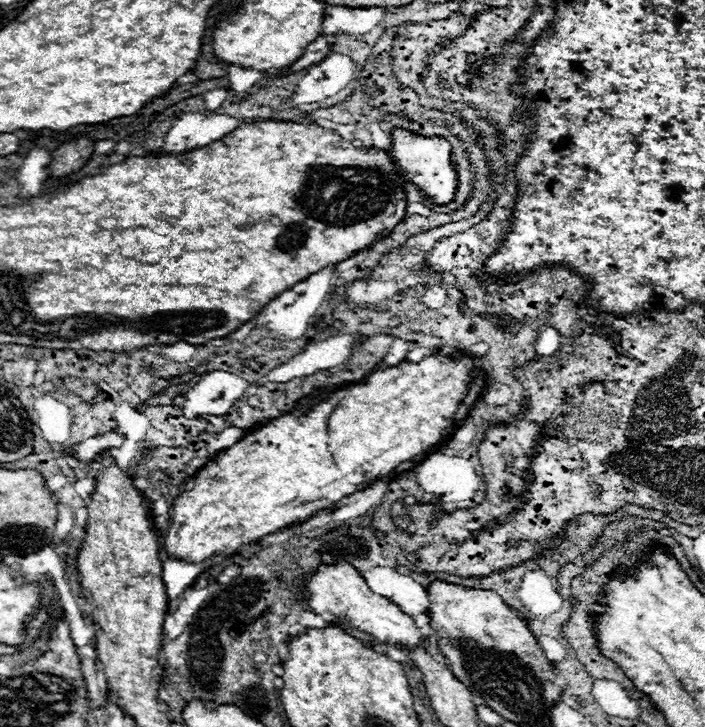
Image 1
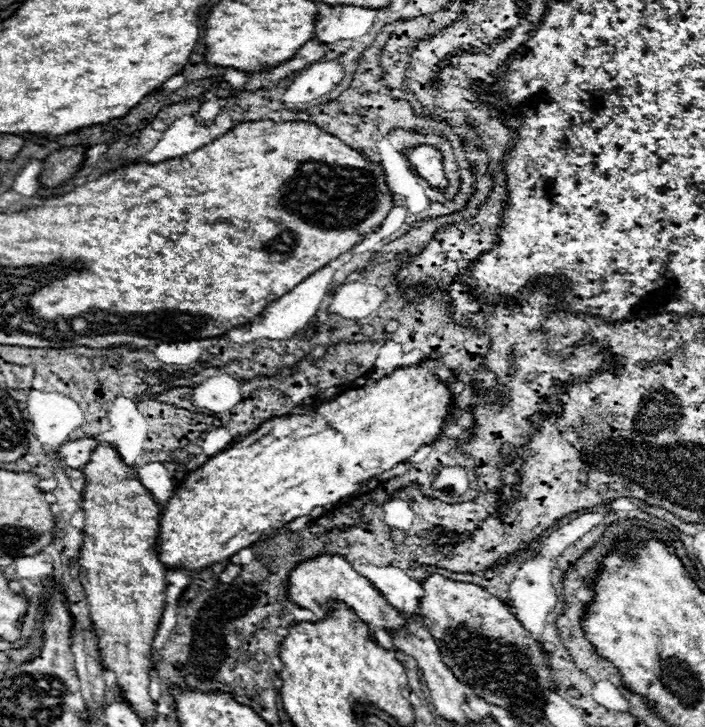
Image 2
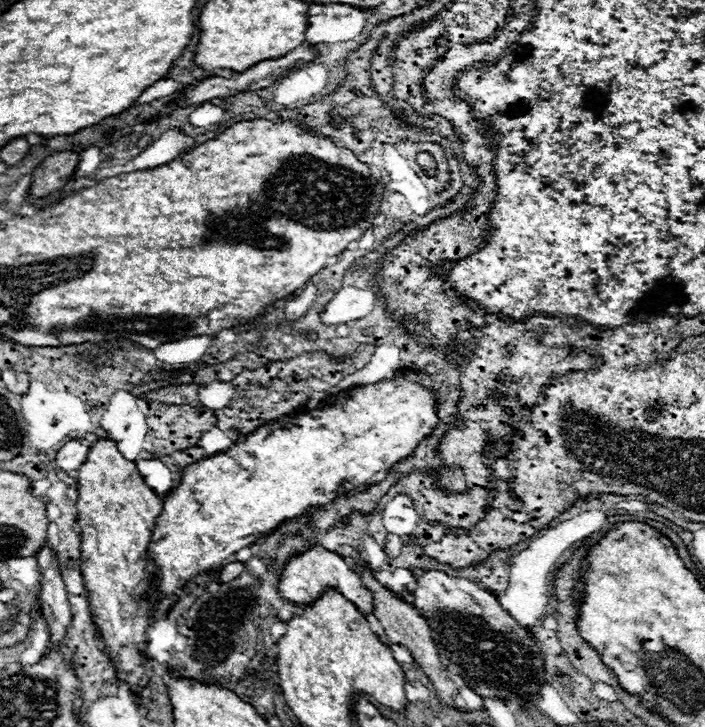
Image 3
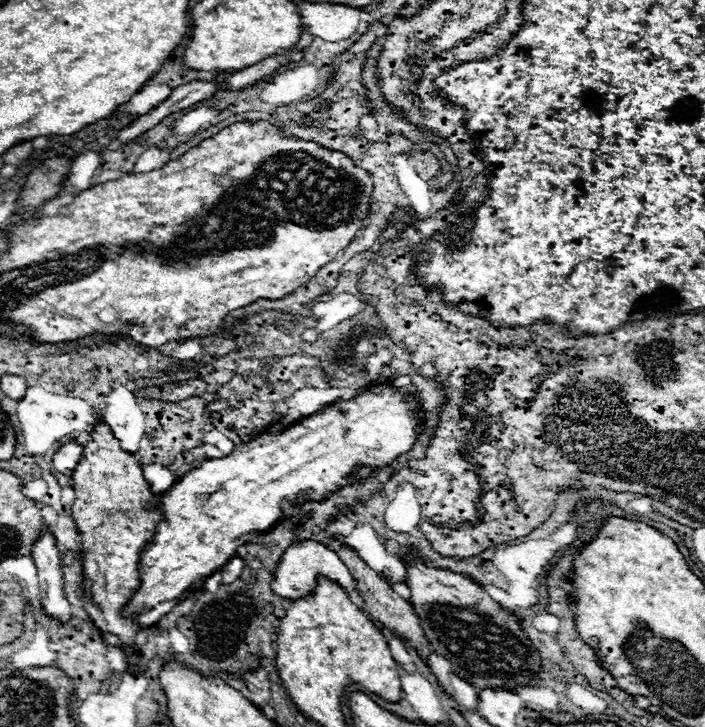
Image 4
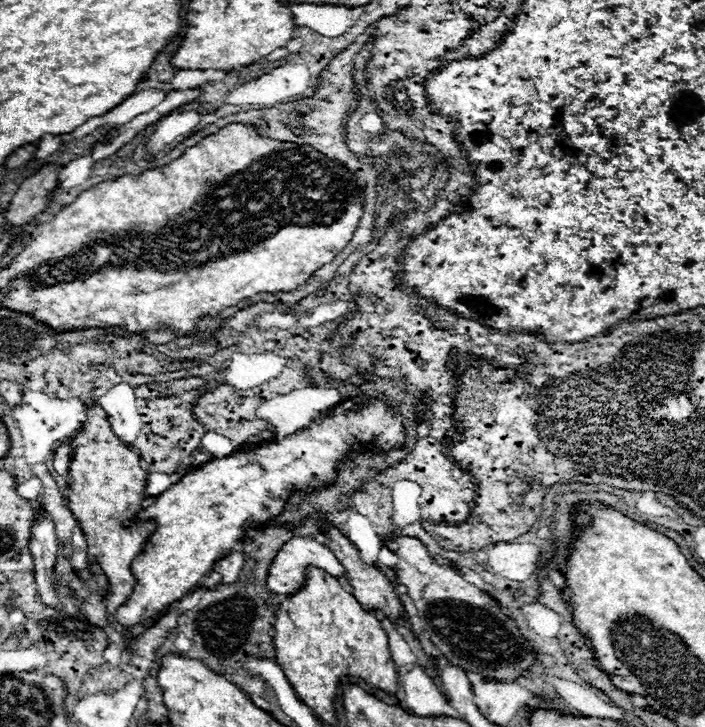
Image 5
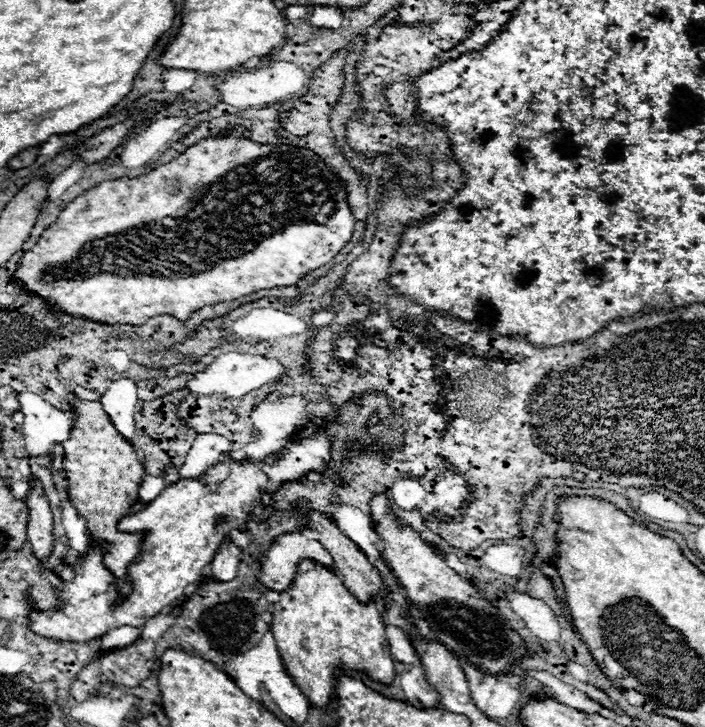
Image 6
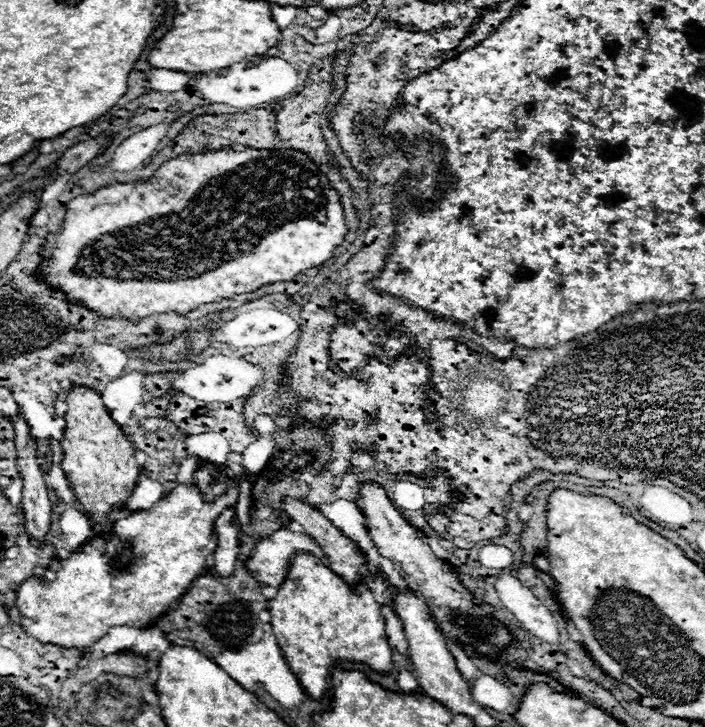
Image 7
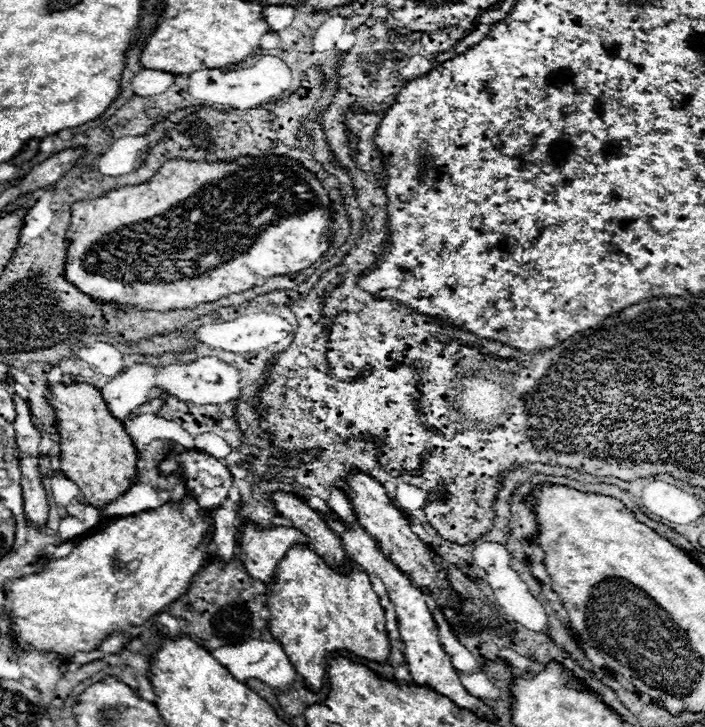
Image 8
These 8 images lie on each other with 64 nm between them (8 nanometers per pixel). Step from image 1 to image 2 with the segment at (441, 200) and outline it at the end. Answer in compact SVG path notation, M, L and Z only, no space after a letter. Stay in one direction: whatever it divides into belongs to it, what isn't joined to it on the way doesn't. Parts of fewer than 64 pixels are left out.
M418 146L414 150L406 152L408 160L416 168L416 172L430 182L434 188L444 188L446 178L444 178L444 168L442 168L442 156L436 148L432 146Z

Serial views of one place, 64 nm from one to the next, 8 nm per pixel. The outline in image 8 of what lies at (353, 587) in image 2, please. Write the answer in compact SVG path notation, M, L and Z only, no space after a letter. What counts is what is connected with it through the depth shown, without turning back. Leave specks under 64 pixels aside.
M248 520L238 528L238 546L240 562L248 576L270 582L278 562L286 556L292 544L308 544L306 536L288 526L260 528Z

